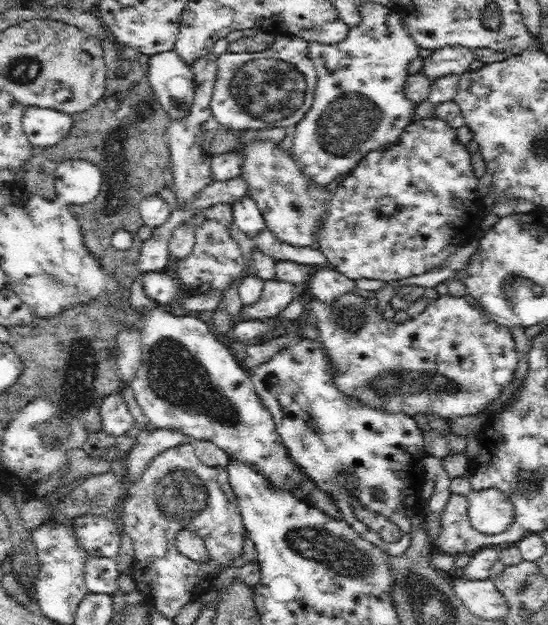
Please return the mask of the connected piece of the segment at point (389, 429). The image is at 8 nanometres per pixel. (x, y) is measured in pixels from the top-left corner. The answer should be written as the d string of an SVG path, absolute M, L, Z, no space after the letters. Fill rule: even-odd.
M300 338L294 345L278 350L275 356L255 368L250 376L262 404L276 423L278 434L290 457L318 489L330 496L330 500L338 506L343 519L358 531L358 535L380 547L380 550L390 556L399 556L408 551L413 529L409 519L421 512L420 491L426 480L423 462L428 455L423 431L418 428L416 421L407 414L394 415L386 412L384 408L368 407L360 400L344 395L333 380L331 367L320 339ZM346 475L351 475L358 485L354 487L354 491L348 493L354 494L366 509L384 515L394 522L394 525L402 531L403 538L395 543L386 543L378 533L374 533L356 518L354 509L348 503L349 495L348 499L344 495L346 491L342 479Z

